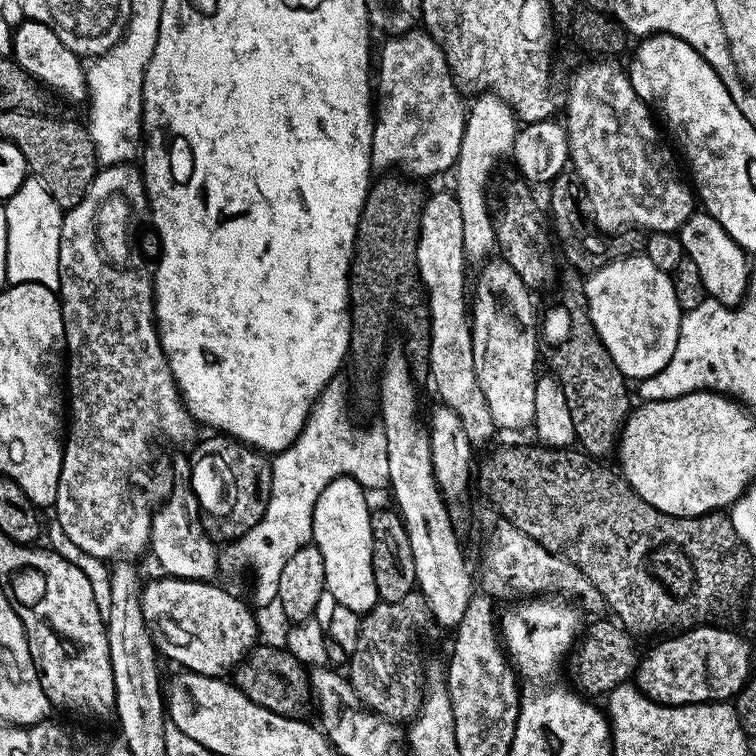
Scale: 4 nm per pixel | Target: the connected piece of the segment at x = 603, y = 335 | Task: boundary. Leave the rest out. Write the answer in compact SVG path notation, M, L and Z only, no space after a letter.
M646 255L622 256L587 273L582 284L588 317L618 370L629 381L639 382L658 374L674 346L678 346L680 317L672 277L658 270Z

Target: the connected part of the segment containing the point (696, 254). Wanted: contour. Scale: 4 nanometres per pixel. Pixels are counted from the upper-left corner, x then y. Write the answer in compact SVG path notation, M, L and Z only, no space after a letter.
M703 210L693 211L691 218L678 230L678 235L685 257L692 260L702 274L705 293L723 304L738 305L748 290L750 279L749 257L744 249L734 242L734 238L730 238L730 234L726 234L724 227L709 212Z

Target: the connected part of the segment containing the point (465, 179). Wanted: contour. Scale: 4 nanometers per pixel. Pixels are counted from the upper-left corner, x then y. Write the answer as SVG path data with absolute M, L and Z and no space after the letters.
M480 94L473 100L476 101L473 104L471 101L467 109L468 121L464 123L462 146L454 167L457 174L454 195L462 210L462 238L467 259L484 262L497 251L494 212L488 209L488 183L492 180L496 163L513 151L518 121L512 114L511 106L497 96Z

